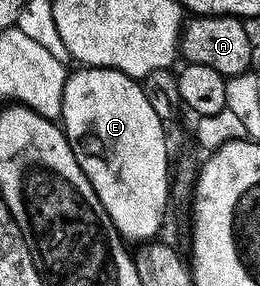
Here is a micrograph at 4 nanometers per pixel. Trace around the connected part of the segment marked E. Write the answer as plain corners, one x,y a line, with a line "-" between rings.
86,66
76,67
76,72
72,71
64,82
64,96
61,102
61,127
69,146
73,150
73,158
77,158
77,166
81,166
81,170
85,174
85,178
89,178
89,186
93,186
93,190
97,194
97,198
101,202
101,206
105,210
105,214
109,214
109,218
113,222
113,226
118,230
124,241
139,240
138,242
151,242
156,239
155,236
159,232
159,227
163,224
163,215
167,212
167,200
169,201
169,164
167,168
167,136
163,133
165,122
157,116
156,111
149,106
149,101
143,93
142,83
134,76
127,76
123,72
118,72
112,68
89,68

